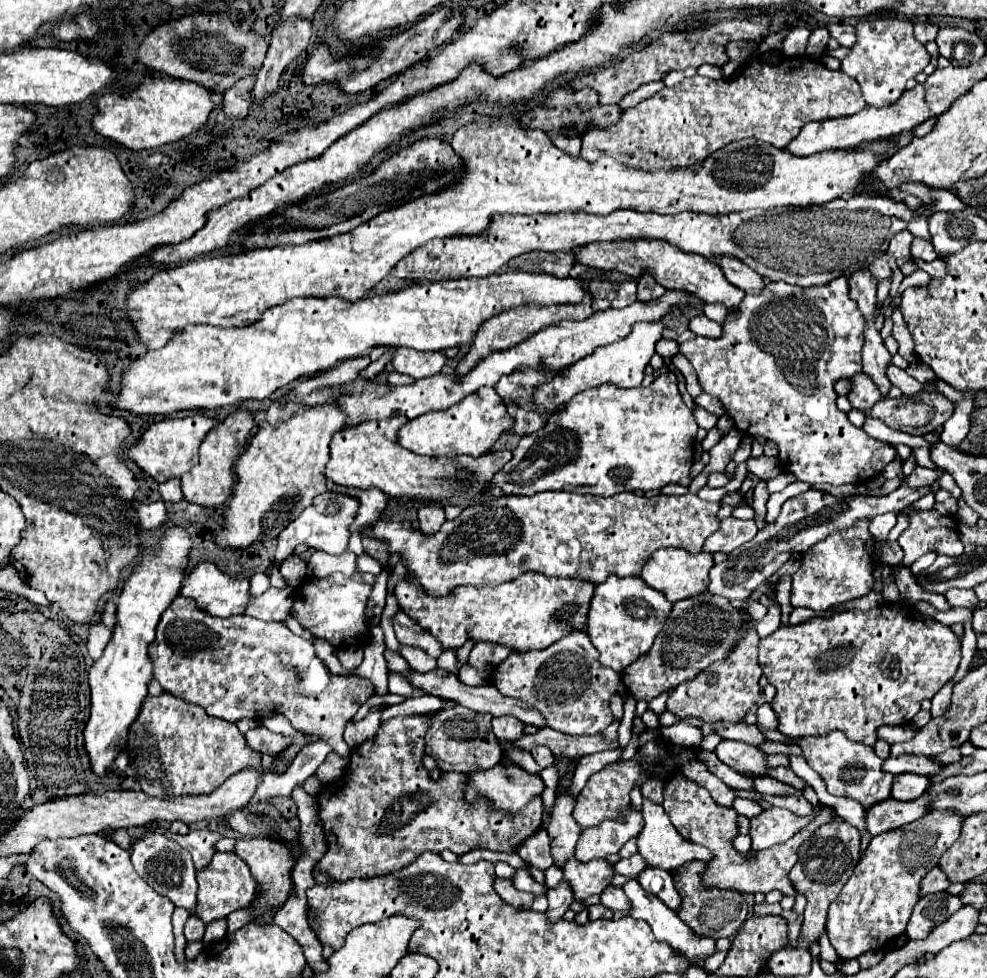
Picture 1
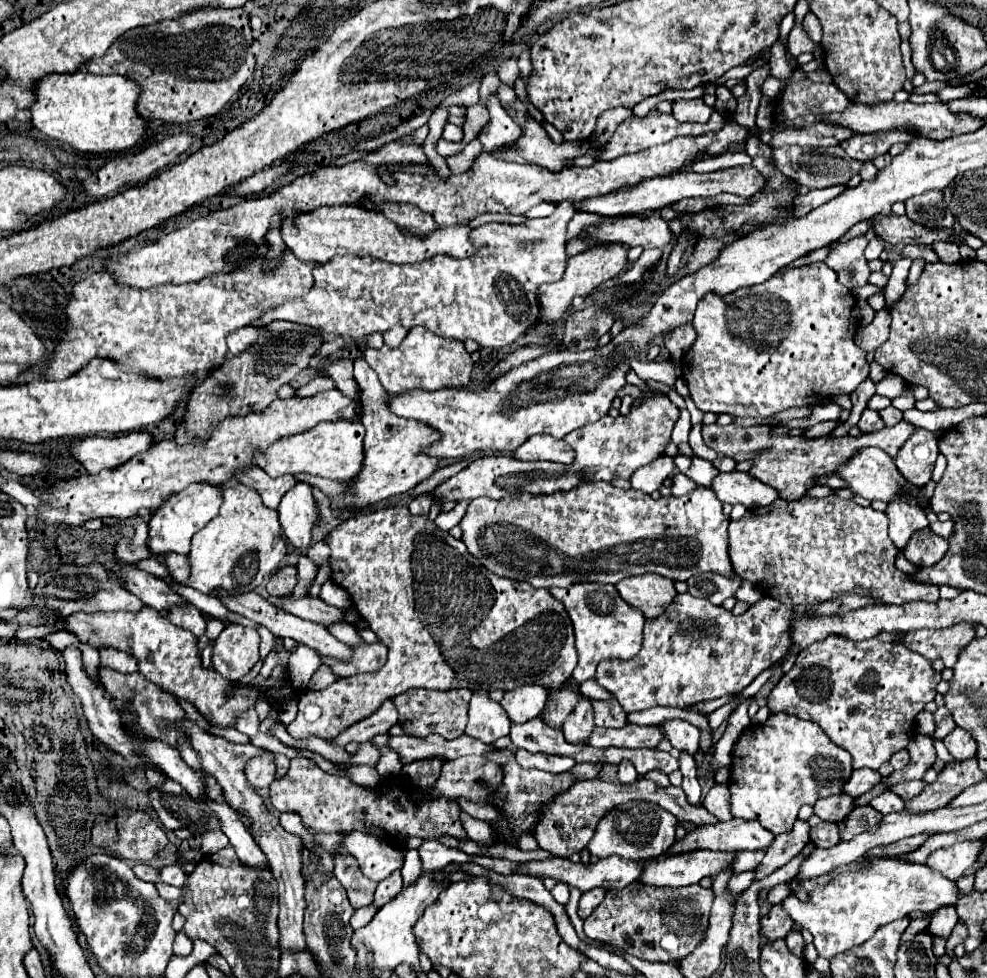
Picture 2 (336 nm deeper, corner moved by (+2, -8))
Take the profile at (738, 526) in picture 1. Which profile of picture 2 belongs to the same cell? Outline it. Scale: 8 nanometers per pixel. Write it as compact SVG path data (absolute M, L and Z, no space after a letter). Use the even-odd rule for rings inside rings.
M829 495L825 499L817 499L817 497L801 497L799 501L783 501L783 499L777 499L773 501L771 505L767 507L755 507L755 509L749 509L745 513L743 519L739 521L731 521L729 523L729 557L731 557L731 565L733 569L747 581L751 581L753 585L757 585L761 591L765 591L767 595L787 603L787 605L813 605L813 603L821 603L821 601L829 601L829 599L835 599L837 595L841 593L863 593L863 595L873 595L877 599L881 599L883 603L889 603L889 605L903 605L907 601L937 601L939 599L939 589L935 585L913 585L907 581L907 575L901 573L899 569L895 569L893 561L897 557L897 549L893 545L893 541L889 539L889 533L887 533L887 515L883 511L875 511L873 507L861 507L857 505L855 501L845 501L837 495Z

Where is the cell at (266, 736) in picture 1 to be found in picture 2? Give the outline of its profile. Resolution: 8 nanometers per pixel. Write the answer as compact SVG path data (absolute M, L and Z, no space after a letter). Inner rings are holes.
M385 701L371 717L359 721L359 725L351 725L351 729L345 729L343 733L339 733L339 737L335 737L335 741L331 743L337 747L345 747L351 741L365 743L379 733L387 733L389 727L395 723L397 723L397 709L393 701Z

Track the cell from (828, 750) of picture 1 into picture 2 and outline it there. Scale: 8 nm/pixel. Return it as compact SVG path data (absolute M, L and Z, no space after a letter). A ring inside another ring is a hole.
M777 713L767 719L765 725L751 725L745 729L745 733L739 737L733 749L733 763L731 763L731 811L735 817L741 819L759 819L765 829L769 829L773 835L785 833L793 827L797 811L801 805L815 805L817 799L829 797L829 795L841 795L843 785L849 781L853 773L853 761L851 755L835 745L819 725L787 715Z

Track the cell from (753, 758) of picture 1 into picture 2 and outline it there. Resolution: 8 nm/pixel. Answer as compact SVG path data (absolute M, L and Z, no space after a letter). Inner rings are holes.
M673 719L673 721L661 723L661 729L675 749L685 751L691 757L697 755L697 751L699 751L699 729L697 727L693 727L687 721Z

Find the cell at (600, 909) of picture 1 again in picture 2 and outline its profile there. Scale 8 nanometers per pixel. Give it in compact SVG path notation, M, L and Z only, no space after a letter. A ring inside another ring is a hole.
M635 881L619 891L607 891L603 903L585 919L585 935L621 947L629 955L645 961L679 961L691 955L695 947L703 943L713 901L713 889L701 885L671 889L647 887Z

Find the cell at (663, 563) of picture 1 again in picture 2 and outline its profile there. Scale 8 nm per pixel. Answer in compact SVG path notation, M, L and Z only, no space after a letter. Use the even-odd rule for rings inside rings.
M645 573L643 577L627 577L615 587L619 595L637 607L647 619L665 613L667 605L671 605L677 595L675 581L667 577L655 577L653 573Z

